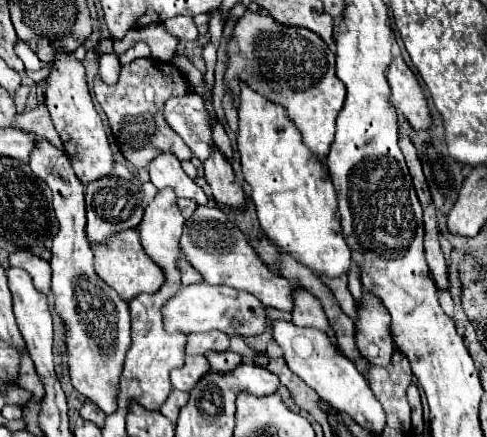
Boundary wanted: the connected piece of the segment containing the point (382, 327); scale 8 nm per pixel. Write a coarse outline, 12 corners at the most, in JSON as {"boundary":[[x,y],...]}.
{"boundary":[[364,290],[356,342],[370,364],[394,354],[388,310]]}

